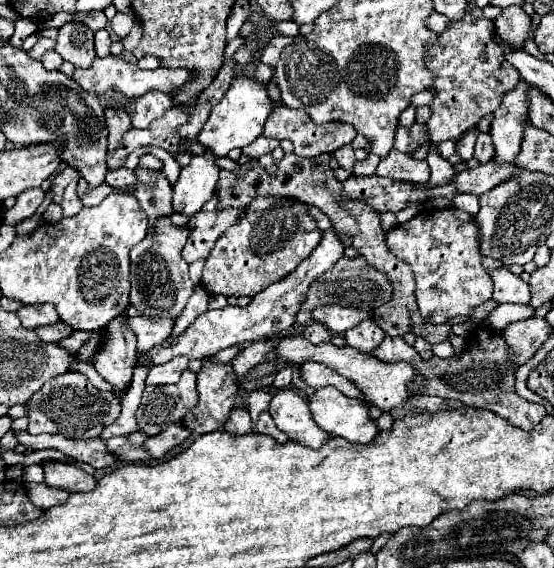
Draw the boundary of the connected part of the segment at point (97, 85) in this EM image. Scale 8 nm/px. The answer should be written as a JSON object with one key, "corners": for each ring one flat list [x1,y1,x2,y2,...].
{"corners":[[109,55,109,57,95,57,93,63,91,63,91,67,87,67,87,69,75,69,75,73,73,73,71,79,77,85,81,85,81,89,85,89,89,93,95,93,95,95,105,93,109,89,117,89,123,95,137,99,137,97,141,97,143,93,147,93,151,89,157,89,157,91,163,91,163,93,169,95,175,89,179,89,181,85,185,85,191,77,193,75,187,69,165,69,165,67,159,67,155,71,143,71,135,63,127,63,127,61,119,59,119,57]]}

